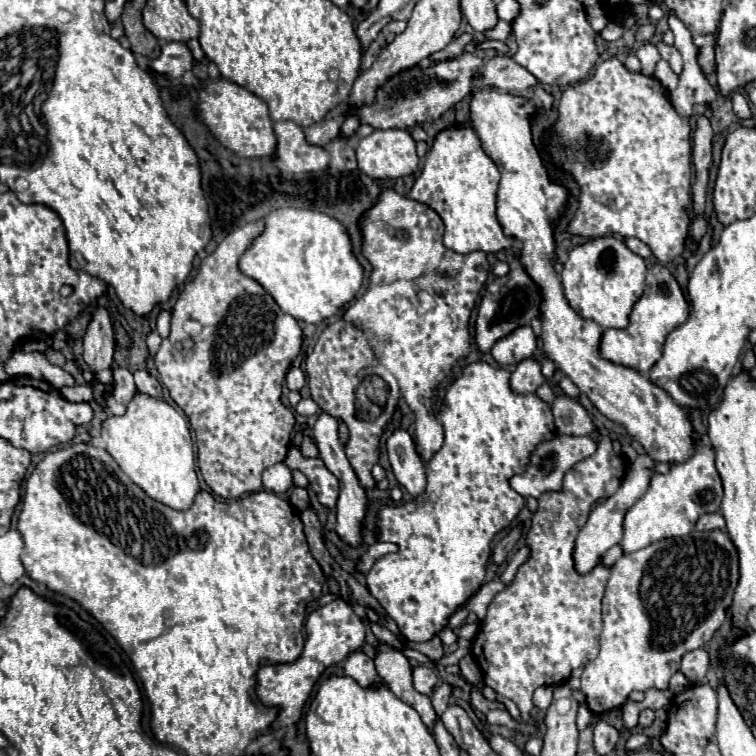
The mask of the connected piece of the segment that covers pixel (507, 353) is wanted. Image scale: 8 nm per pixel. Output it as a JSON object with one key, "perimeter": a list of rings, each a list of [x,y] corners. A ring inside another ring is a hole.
{"perimeter":[[[520,326],[492,346],[492,356],[502,366],[514,366],[520,360],[533,357],[535,351],[536,336],[532,326]]]}

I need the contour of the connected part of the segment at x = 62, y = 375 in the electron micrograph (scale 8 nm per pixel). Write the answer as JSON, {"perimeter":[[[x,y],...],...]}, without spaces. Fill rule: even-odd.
{"perimeter":[[[16,350],[8,362],[6,362],[8,376],[28,376],[36,380],[46,380],[56,390],[62,386],[72,386],[74,380],[68,372],[64,372],[60,366],[54,366],[46,360],[42,352],[20,352]]]}

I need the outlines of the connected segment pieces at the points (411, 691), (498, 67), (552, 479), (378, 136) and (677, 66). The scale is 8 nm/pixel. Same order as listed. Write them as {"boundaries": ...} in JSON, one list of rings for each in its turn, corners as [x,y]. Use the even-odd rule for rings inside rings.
{"boundaries":[[[[380,642],[376,648],[374,664],[376,664],[376,672],[384,680],[384,684],[400,700],[404,700],[414,710],[418,710],[418,714],[422,716],[422,722],[428,728],[432,728],[432,720],[436,720],[436,712],[432,708],[430,696],[416,692],[416,688],[412,686],[412,668],[410,668],[408,658],[402,652],[398,652],[396,648]]],[[[494,56],[486,62],[486,68],[482,72],[482,84],[502,92],[518,94],[526,88],[536,86],[538,80],[526,68],[516,64],[510,56]]],[[[556,436],[548,442],[542,442],[532,458],[530,458],[530,466],[524,474],[518,474],[510,480],[512,488],[522,494],[524,498],[538,498],[542,492],[548,492],[548,490],[560,490],[560,484],[562,484],[562,478],[564,478],[564,472],[568,468],[572,468],[572,464],[592,456],[596,450],[596,442],[590,438],[590,436]]],[[[374,130],[362,138],[358,148],[358,168],[370,178],[400,178],[416,172],[416,142],[408,130]]],[[[658,42],[656,48],[658,48],[660,56],[670,64],[670,68],[672,68],[676,74],[680,74],[680,70],[683,68],[683,60],[680,52],[678,52],[678,48],[676,48],[676,46],[668,46],[668,44],[664,44],[664,42]]]]}

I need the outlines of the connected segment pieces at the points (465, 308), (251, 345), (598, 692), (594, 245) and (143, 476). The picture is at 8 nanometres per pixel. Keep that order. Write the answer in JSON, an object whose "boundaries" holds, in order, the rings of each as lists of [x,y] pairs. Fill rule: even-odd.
{"boundaries":[[[[386,188],[380,192],[376,204],[360,216],[358,224],[362,232],[362,254],[372,264],[372,272],[370,272],[370,282],[366,292],[344,310],[342,318],[348,324],[354,324],[358,330],[362,330],[368,342],[372,340],[378,342],[376,356],[380,364],[388,372],[394,374],[394,378],[398,380],[402,398],[416,414],[416,430],[414,430],[416,450],[424,462],[430,462],[430,458],[444,444],[444,428],[430,414],[432,390],[444,380],[444,376],[450,372],[456,360],[468,356],[470,352],[468,324],[470,324],[470,316],[476,306],[478,294],[488,278],[490,264],[484,252],[458,254],[446,248],[442,244],[444,222],[440,220],[440,216],[430,206],[410,200],[406,196],[400,196],[392,188]]],[[[250,222],[244,228],[230,232],[218,244],[218,248],[200,262],[198,274],[186,282],[172,308],[170,336],[162,340],[160,350],[154,356],[162,386],[184,410],[196,434],[198,466],[204,482],[214,494],[226,500],[237,500],[242,494],[258,492],[262,488],[260,476],[264,468],[286,458],[290,436],[296,424],[292,410],[280,402],[280,396],[284,374],[302,346],[302,328],[290,314],[280,310],[274,298],[256,280],[244,276],[238,270],[240,256],[262,230],[262,222]],[[188,320],[196,320],[202,330],[194,336],[188,334],[184,330]]],[[[724,530],[698,532],[684,538],[664,538],[638,552],[624,554],[610,572],[606,594],[602,600],[604,628],[600,634],[600,654],[588,662],[580,676],[580,690],[586,694],[588,708],[602,714],[622,708],[628,694],[634,690],[646,692],[648,688],[666,690],[674,672],[680,670],[680,660],[686,652],[702,648],[726,620],[726,608],[732,602],[738,584],[738,556],[734,544]]],[[[600,236],[576,246],[570,252],[560,278],[568,304],[582,318],[596,320],[602,328],[626,328],[628,314],[644,292],[644,274],[644,260],[628,250],[624,240],[616,236]]],[[[136,394],[124,416],[112,416],[102,424],[102,434],[89,444],[110,452],[122,472],[152,500],[174,510],[188,510],[200,490],[195,452],[187,420],[164,400]]]]}

